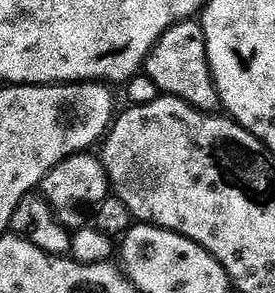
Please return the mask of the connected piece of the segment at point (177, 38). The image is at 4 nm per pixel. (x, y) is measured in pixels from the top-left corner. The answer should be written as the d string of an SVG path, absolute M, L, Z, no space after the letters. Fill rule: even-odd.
M189 20L171 26L157 40L155 48L148 53L142 67L143 73L159 88L161 95L181 98L195 110L216 112L221 109L220 93L212 79L212 69L206 52L206 36L199 21Z

